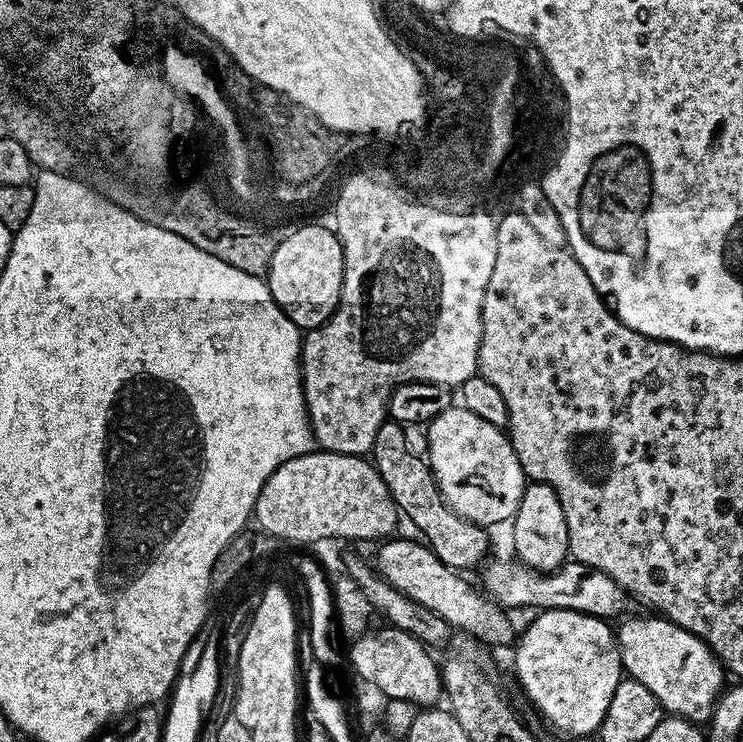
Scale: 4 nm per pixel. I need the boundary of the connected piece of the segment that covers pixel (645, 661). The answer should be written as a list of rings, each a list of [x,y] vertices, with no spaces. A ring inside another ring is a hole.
[[[649,615],[649,620],[628,620],[624,618],[619,621],[615,629],[616,645],[620,648],[620,663],[623,671],[631,679],[642,682],[650,694],[660,703],[669,716],[680,716],[684,720],[690,720],[693,724],[700,726],[711,721],[712,709],[716,707],[716,701],[720,699],[725,691],[724,676],[725,669],[708,646],[701,642],[697,636],[690,634],[684,628],[670,623],[659,615]]]

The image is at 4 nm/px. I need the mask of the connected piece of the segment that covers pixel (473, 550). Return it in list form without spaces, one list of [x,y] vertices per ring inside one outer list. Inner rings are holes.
[[[388,418],[378,430],[378,434],[374,434],[370,459],[375,464],[382,482],[386,482],[386,490],[390,490],[397,509],[403,515],[404,512],[408,515],[409,522],[421,532],[419,535],[446,567],[465,570],[464,568],[474,567],[476,563],[479,565],[489,555],[489,533],[474,522],[460,517],[443,500],[427,459],[423,455],[415,456],[412,453],[408,436],[404,432],[407,432],[405,425],[397,424],[395,420]]]

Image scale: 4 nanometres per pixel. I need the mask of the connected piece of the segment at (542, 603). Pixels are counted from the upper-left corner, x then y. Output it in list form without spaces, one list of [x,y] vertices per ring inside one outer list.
[[[515,558],[491,560],[489,559],[483,565],[485,568],[482,588],[505,610],[513,610],[512,608],[536,608],[535,610],[565,608],[587,616],[601,618],[613,618],[612,616],[620,618],[625,615],[626,593],[624,588],[618,586],[618,582],[614,582],[614,578],[610,578],[590,566],[565,562],[554,572],[535,572],[533,568],[527,568]]]

